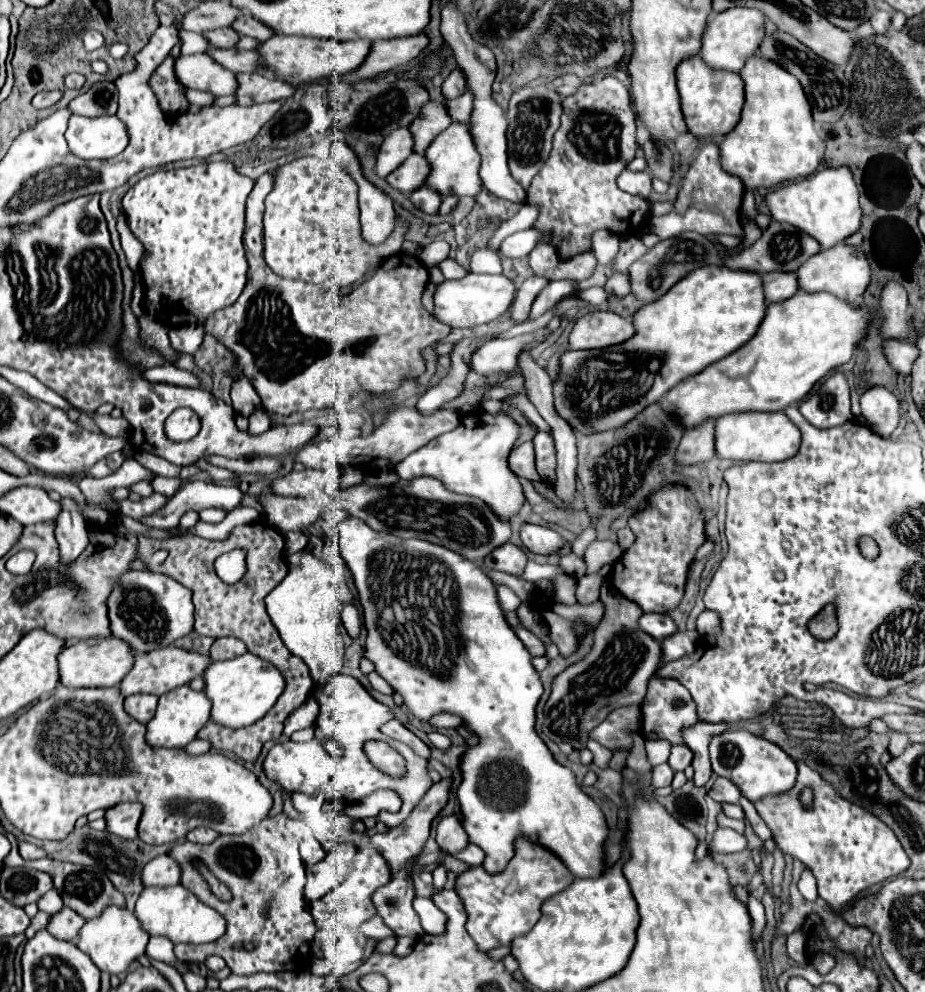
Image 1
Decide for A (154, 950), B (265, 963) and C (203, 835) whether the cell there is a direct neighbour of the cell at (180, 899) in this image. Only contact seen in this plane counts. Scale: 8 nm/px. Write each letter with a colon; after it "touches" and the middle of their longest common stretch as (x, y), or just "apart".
A: touches (164, 936)
B: touches (210, 908)
C: apart

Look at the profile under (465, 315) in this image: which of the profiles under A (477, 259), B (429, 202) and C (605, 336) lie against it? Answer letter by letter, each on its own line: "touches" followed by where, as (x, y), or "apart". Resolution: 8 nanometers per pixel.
A: touches (477, 273)
B: apart
C: apart

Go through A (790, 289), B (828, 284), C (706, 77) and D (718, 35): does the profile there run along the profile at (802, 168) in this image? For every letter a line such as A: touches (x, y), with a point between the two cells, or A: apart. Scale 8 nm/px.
A: apart
B: apart
C: touches (742, 107)
D: touches (746, 61)

